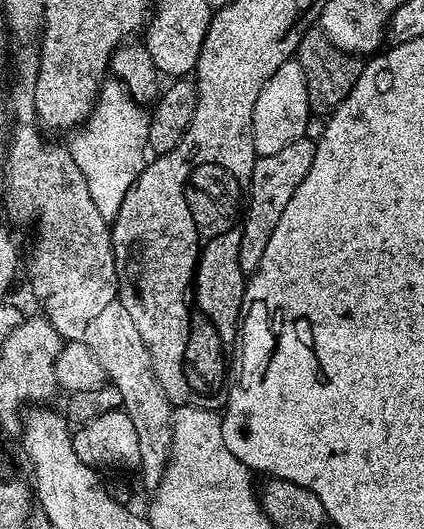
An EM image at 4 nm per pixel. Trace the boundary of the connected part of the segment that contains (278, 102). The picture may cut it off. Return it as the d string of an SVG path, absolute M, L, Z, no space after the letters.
M293 59L277 65L274 75L261 84L260 93L252 102L252 138L257 154L274 155L274 151L282 151L291 141L305 136L309 118L306 75L299 61Z

